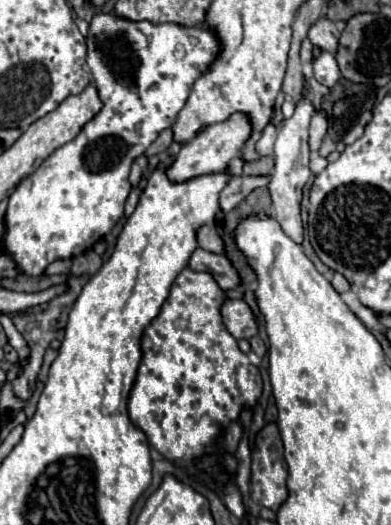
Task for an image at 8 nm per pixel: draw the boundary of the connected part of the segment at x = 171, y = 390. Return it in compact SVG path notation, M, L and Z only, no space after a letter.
M185 267L177 279L173 281L171 285L171 291L169 291L169 297L165 299L163 307L161 307L161 313L147 325L145 333L143 333L143 341L141 341L141 351L143 351L143 357L141 357L141 363L139 363L139 371L137 371L137 379L135 379L135 385L131 389L131 395L129 395L129 417L131 421L147 435L149 443L167 459L185 459L187 463L191 463L195 457L201 457L203 453L213 453L215 449L211 447L211 443L223 433L223 429L235 421L241 413L241 409L245 407L253 407L257 403L257 399L261 397L261 375L259 375L259 369L249 361L249 357L237 347L237 341L231 337L231 333L223 327L223 321L221 321L221 303L225 301L225 291L215 283L215 279L211 279L211 275L207 273L197 273L197 271L191 271L189 267Z

